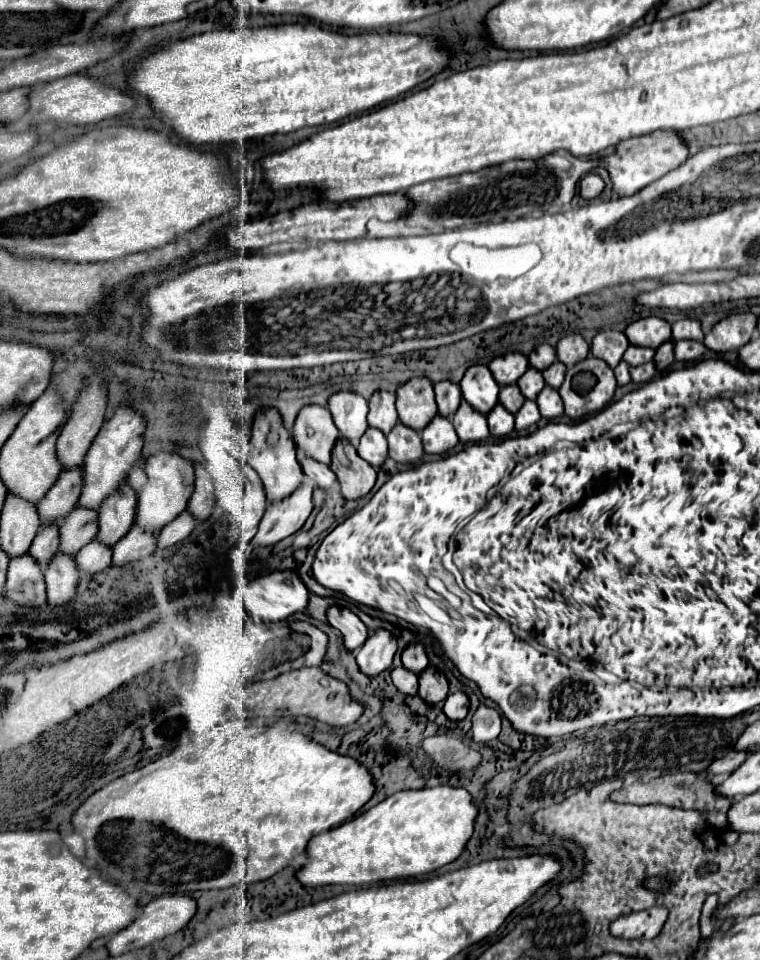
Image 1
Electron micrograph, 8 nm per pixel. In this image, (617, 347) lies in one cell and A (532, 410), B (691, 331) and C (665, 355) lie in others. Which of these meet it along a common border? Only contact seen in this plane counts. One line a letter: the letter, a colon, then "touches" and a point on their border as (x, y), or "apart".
A: apart
B: apart
C: apart

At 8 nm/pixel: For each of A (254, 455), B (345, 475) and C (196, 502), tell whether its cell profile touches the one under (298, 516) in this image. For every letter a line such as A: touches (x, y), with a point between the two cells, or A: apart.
A: touches (290, 494)
B: apart
C: apart

